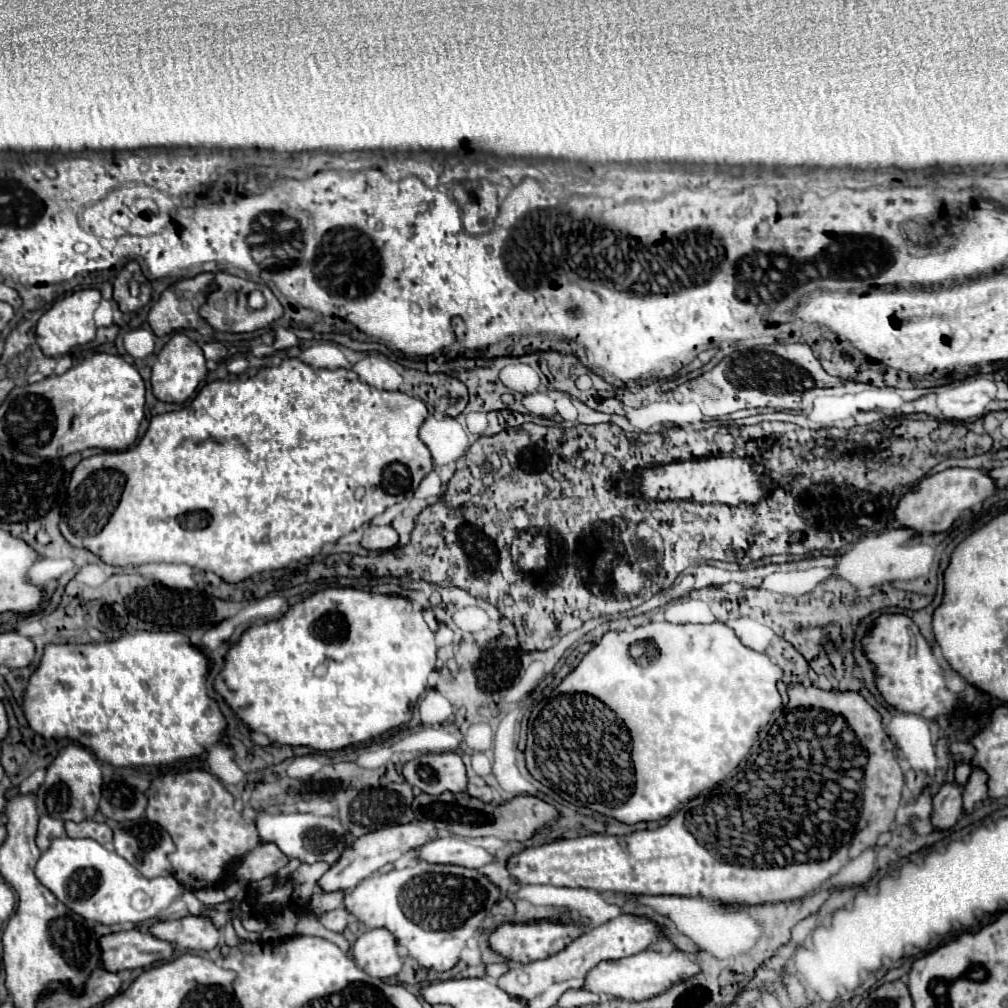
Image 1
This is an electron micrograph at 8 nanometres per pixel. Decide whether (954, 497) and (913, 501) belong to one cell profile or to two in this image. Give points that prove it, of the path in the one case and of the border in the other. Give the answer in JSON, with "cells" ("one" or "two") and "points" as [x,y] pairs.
{"cells":"one","points":[[934,493]]}

